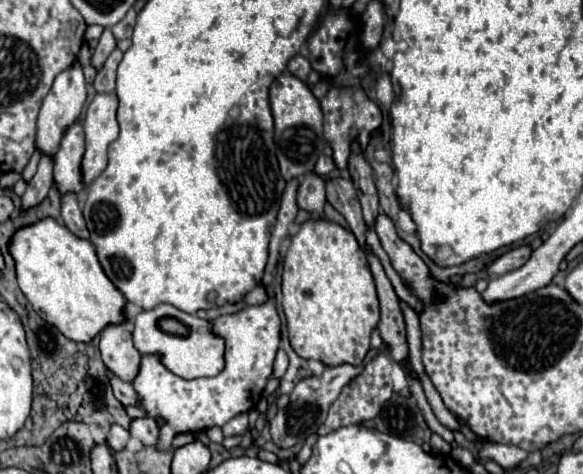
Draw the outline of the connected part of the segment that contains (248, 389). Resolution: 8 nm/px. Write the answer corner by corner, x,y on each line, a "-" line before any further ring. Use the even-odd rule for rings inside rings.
291,180
285,188
281,210
277,214
277,224
271,232
271,244
269,244
269,260
265,266
263,274
263,288
267,292
267,302
259,306
245,306
243,310
235,314
225,314
215,320
211,320
213,332
225,340
225,368
221,374
213,378
195,378
195,380
185,380
173,372
169,372
159,354
143,354
141,356
141,366
137,376
133,378
133,388
139,396
139,408
149,416
149,418
163,418
165,424
159,426
159,442
157,450
169,450
171,442
177,434
185,432
201,432
209,430
213,426
223,426
229,422
233,416
241,412
249,412
257,406
261,392
267,384
267,380
273,374
273,360
279,350
279,332
281,332
281,320
275,310
275,296
273,296
273,272
275,264
279,258
279,244
285,236
289,236
289,224
295,220
297,214
297,202
295,202
295,192
297,192
299,180

